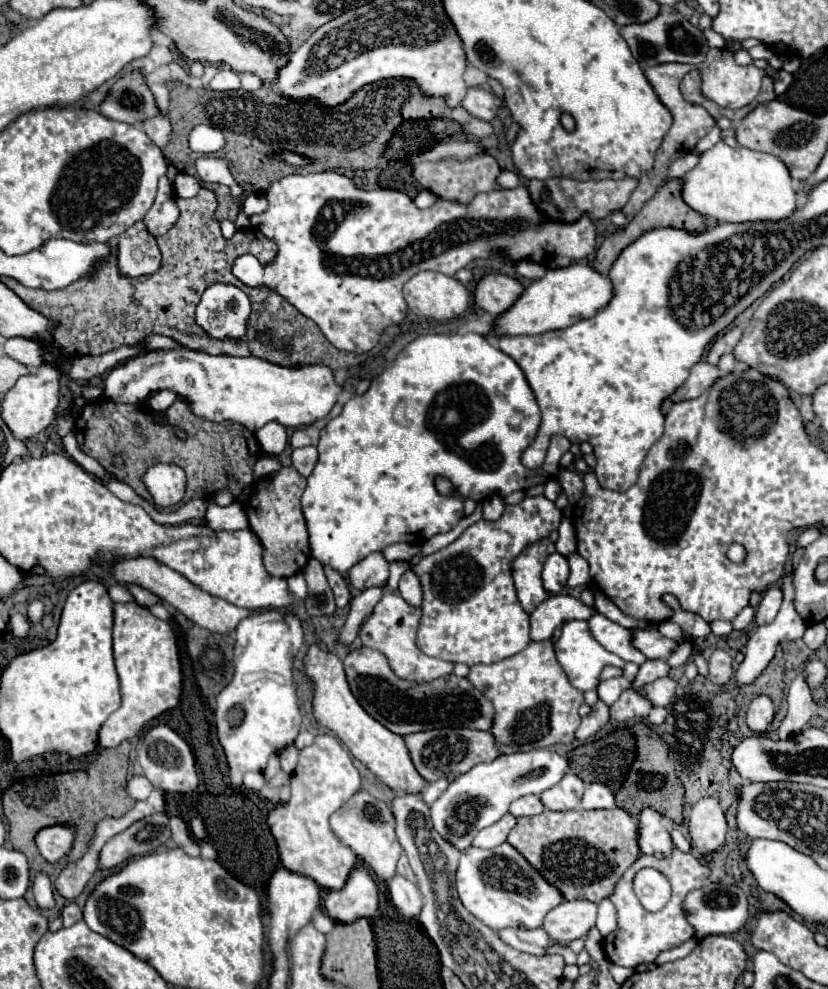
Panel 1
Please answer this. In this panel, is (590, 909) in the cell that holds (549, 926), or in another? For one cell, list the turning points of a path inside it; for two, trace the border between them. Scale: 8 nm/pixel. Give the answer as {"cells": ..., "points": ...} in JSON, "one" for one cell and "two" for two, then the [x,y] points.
{"cells":"one","points":[[550,927]]}

